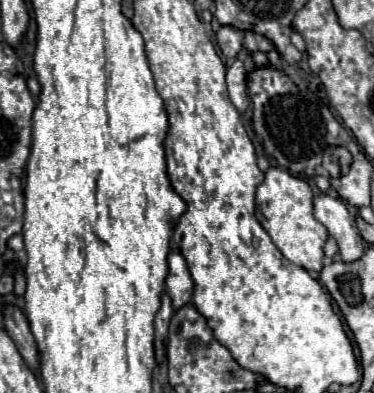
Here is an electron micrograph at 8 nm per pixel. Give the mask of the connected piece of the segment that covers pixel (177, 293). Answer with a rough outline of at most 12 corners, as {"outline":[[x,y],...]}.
{"outline":[[169,254],[167,294],[175,310],[191,302],[193,278],[185,258]]}

